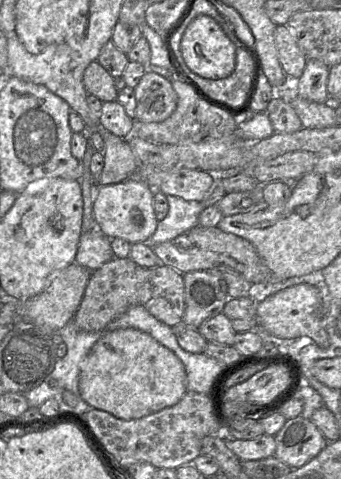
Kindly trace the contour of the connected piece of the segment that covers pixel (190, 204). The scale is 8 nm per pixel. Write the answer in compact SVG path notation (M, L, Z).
M168 195L169 211L167 216L158 221L155 233L148 242L152 247L171 242L181 234L199 226L199 215L204 210L201 202L188 201L181 197Z

